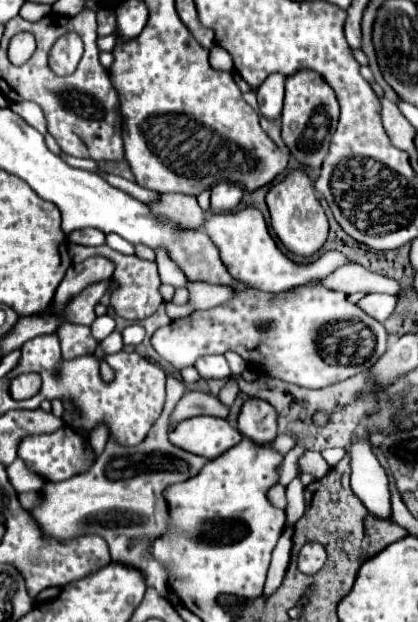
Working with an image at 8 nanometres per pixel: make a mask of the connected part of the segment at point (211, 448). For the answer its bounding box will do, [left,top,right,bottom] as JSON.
[169,417,243,459]

